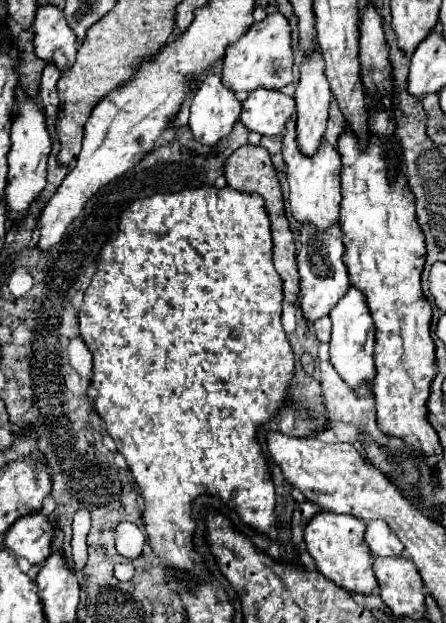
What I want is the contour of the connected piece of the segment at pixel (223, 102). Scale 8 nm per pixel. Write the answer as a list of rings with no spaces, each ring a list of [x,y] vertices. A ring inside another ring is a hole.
[[[210,73],[198,87],[190,103],[190,129],[194,139],[214,145],[228,135],[240,115],[236,93],[222,83],[222,75]]]

